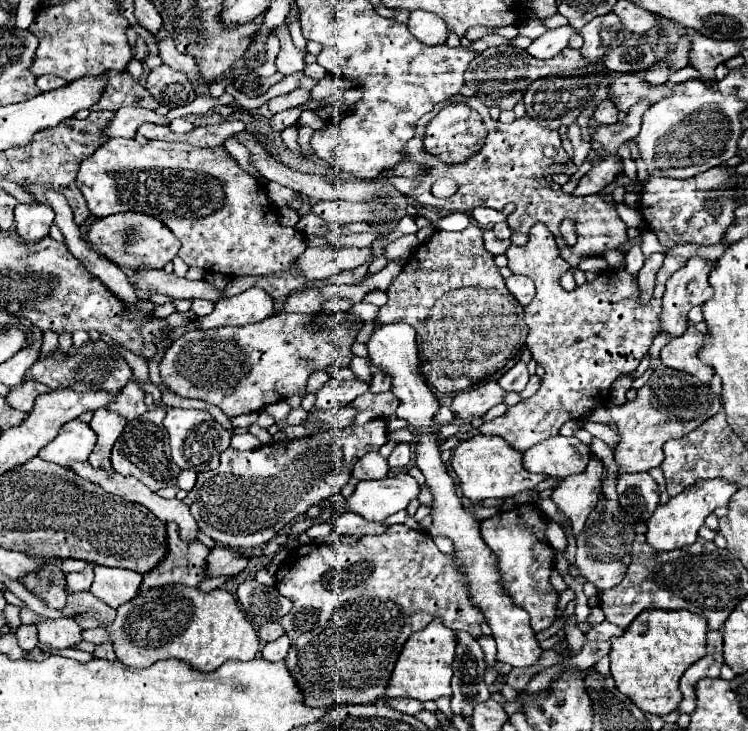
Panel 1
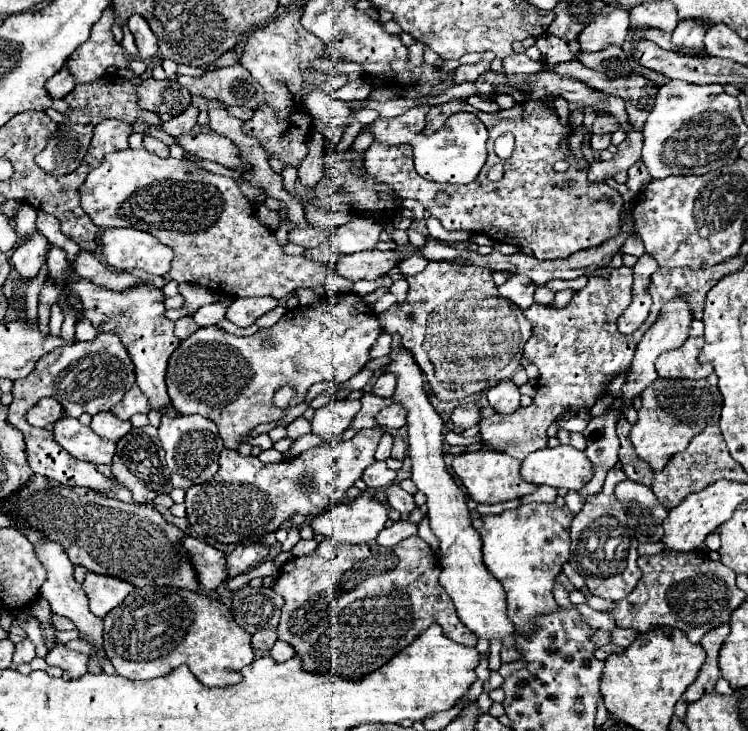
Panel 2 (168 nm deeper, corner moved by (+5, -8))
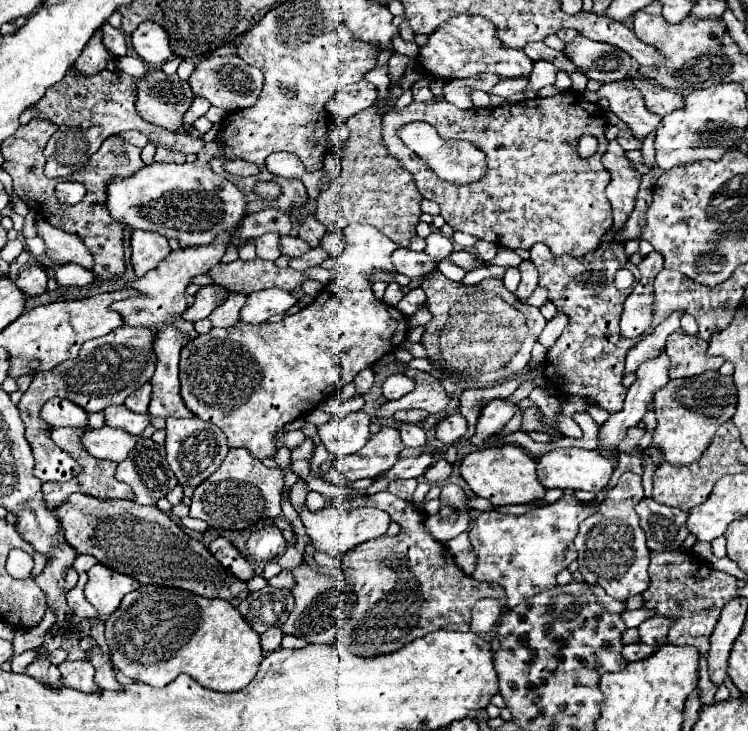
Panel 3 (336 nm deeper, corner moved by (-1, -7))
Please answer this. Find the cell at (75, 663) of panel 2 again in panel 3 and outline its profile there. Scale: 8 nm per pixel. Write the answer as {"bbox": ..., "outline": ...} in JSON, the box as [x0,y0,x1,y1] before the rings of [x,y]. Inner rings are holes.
{"bbox":[59,659,97,693],"outline":[[[81,659],[81,661],[63,661],[59,665],[61,671],[61,683],[67,687],[75,687],[79,691],[85,693],[93,693],[97,691],[95,685],[95,669],[91,667],[89,659]]]}

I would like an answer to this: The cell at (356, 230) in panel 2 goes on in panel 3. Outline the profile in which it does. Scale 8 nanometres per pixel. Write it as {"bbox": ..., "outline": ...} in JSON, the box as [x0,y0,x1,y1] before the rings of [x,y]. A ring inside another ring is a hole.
{"bbox":[181,223,409,459],"outline":[[[351,223],[343,233],[347,245],[339,261],[355,261],[355,267],[339,267],[339,275],[323,287],[323,293],[319,293],[311,305],[303,307],[295,315],[285,317],[279,323],[249,325],[239,321],[237,325],[227,329],[213,327],[209,333],[197,335],[181,349],[181,399],[193,415],[221,427],[229,447],[245,447],[257,459],[273,457],[273,437],[283,425],[309,413],[325,397],[335,397],[341,387],[351,383],[359,371],[371,367],[377,359],[381,359],[389,351],[395,351],[405,341],[409,331],[407,317],[395,307],[379,301],[371,291],[373,281],[367,279],[367,273],[373,269],[395,273],[395,269],[391,267],[391,251],[395,251],[397,243],[379,233],[375,227],[361,223]]]}

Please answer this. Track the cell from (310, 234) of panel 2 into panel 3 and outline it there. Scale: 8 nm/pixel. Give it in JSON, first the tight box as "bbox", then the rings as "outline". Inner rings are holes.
{"bbox":[281,235,311,257],"outline":[[[293,235],[281,237],[281,253],[289,255],[289,257],[299,257],[299,255],[307,253],[309,249],[311,249],[311,245],[299,237],[293,237]]]}

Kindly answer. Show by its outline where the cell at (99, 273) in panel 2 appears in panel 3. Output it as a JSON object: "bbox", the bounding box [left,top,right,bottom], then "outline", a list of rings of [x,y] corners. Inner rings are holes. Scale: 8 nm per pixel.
{"bbox":[37,221,93,271],"outline":[[[37,221],[37,235],[45,241],[47,257],[53,261],[53,265],[77,263],[89,271],[93,269],[93,255],[77,235],[65,233],[47,221]]]}

